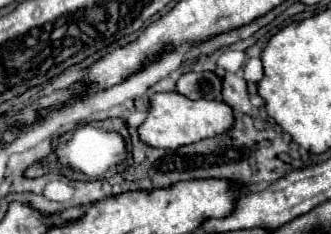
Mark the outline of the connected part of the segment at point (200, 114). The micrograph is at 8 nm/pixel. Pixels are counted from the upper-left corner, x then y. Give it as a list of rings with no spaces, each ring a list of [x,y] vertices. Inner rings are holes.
[[[156,93],[152,95],[152,107],[148,111],[146,121],[140,125],[138,133],[140,139],[152,147],[164,147],[164,149],[176,149],[182,145],[190,145],[208,137],[222,135],[230,131],[236,123],[234,111],[224,101],[214,99],[186,99],[184,95],[172,93]]]

